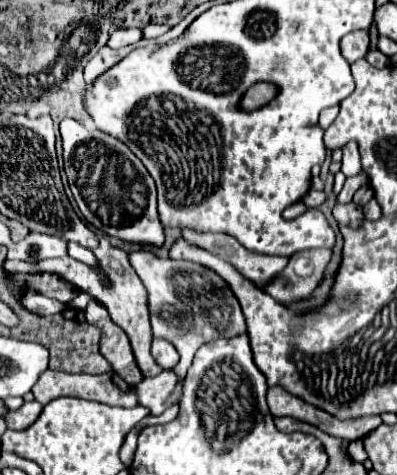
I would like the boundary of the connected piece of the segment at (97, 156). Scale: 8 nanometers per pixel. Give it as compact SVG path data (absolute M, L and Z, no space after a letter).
M77 120L61 122L61 138L69 188L85 220L123 242L161 248L165 234L157 214L157 190L139 158L121 140L101 130L87 130Z

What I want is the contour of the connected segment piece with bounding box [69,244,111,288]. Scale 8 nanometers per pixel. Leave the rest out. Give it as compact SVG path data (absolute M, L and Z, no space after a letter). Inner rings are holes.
M69 244L69 256L73 256L75 260L79 260L79 262L83 262L83 264L91 266L91 268L95 268L95 272L97 272L97 274L101 276L101 280L103 280L103 286L105 286L105 288L109 288L109 286L111 286L111 282L109 282L107 274L101 270L101 264L99 264L99 260L93 256L93 252L91 252L91 250L87 250L87 248L79 246L79 244Z

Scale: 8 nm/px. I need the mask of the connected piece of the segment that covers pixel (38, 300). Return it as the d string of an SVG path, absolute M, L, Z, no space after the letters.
M29 292L29 294L25 296L23 304L25 304L29 310L33 310L33 312L37 312L37 314L45 314L45 316L57 314L57 312L61 312L61 310L65 308L65 304L61 304L58 300L45 298L45 296L39 296L39 294L33 294L33 292Z

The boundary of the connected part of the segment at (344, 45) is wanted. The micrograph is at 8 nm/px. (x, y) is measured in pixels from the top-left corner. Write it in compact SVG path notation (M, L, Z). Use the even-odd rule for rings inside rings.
M357 30L357 32L351 32L347 36L343 36L341 40L341 54L349 60L349 62L355 62L359 58L365 58L369 50L369 38L363 30Z

